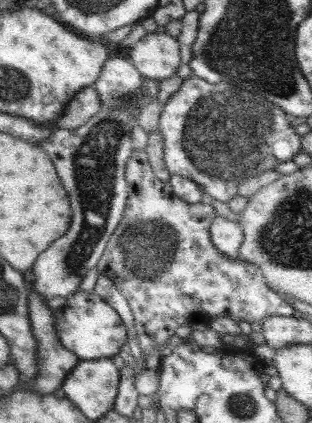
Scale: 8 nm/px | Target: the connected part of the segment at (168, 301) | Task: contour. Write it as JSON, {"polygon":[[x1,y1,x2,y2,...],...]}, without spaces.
{"polygon":[[134,150,125,166,125,178,129,191,125,214,110,236,96,267,115,283,119,293,127,299,147,369,159,370,163,353,157,350,155,345,166,344,168,340,175,339,175,330,179,326,188,328,193,322,209,323,215,316,225,316,236,323,239,320,262,323,267,316,293,316,296,311,293,305,267,286,257,265,239,258,231,259,215,248,211,242,209,228,216,211,210,201,188,203,179,195,175,195,168,180,159,180,154,175,148,155,144,151]]}

